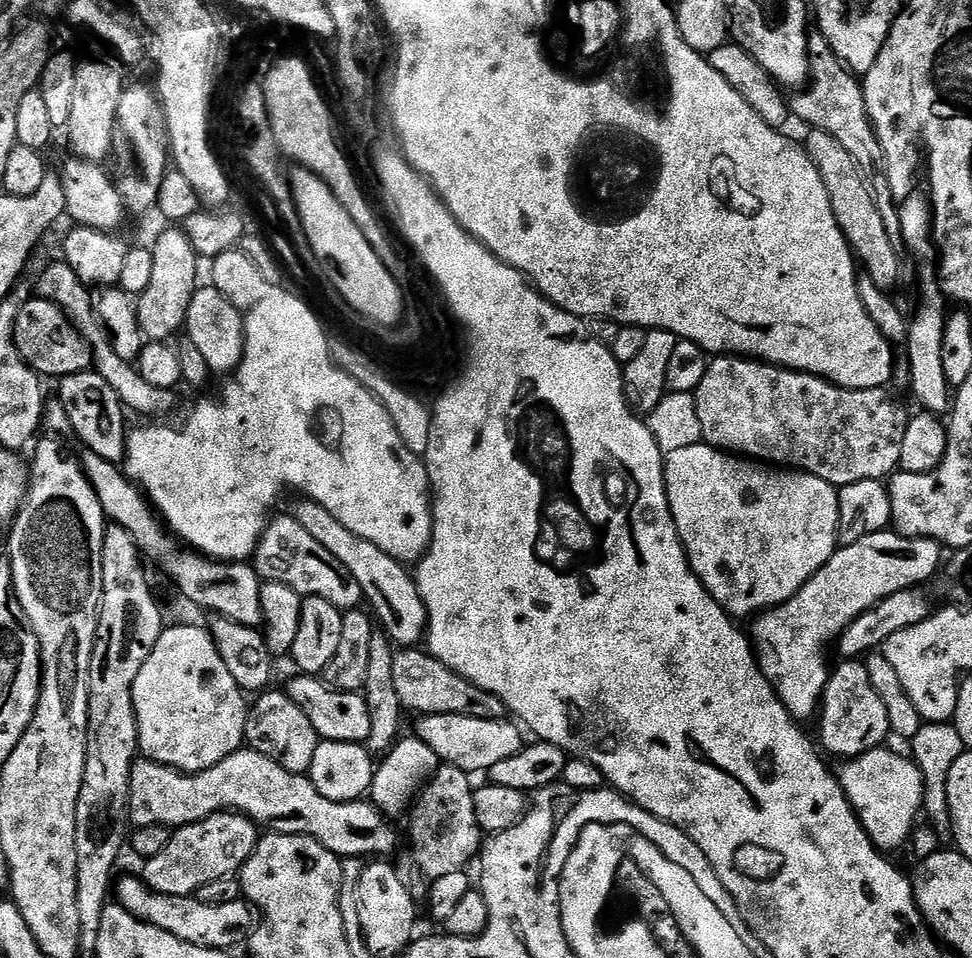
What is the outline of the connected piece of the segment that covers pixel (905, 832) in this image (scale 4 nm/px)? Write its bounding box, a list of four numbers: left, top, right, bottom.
[838,746,923,854]

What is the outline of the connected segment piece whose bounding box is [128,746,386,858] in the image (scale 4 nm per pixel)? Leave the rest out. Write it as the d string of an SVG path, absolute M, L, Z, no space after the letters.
M241 746L234 754L222 758L218 766L205 772L185 774L155 760L137 759L132 766L128 791L128 814L136 828L161 824L169 830L197 824L219 812L243 814L253 822L260 820L292 820L291 831L312 836L326 850L341 858L365 858L384 848L386 816L373 803L330 802L322 798L307 775L288 772L278 762Z

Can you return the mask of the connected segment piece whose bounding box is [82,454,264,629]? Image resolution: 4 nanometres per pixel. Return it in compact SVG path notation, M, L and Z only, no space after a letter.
M91 454L85 457L85 460L82 460L84 474L102 506L105 517L111 523L122 526L122 530L126 530L130 538L134 538L141 553L149 561L152 559L154 563L164 567L165 574L176 583L177 590L190 603L205 608L208 614L224 616L227 620L233 620L247 628L261 627L264 618L260 589L262 581L251 563L221 562L213 560L211 556L181 546L162 523L152 506L148 504L144 494L117 465Z

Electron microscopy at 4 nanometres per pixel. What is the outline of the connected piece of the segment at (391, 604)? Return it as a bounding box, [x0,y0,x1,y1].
[290,498,428,650]

